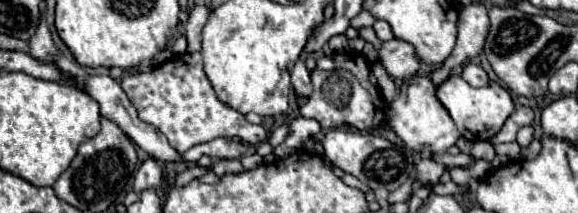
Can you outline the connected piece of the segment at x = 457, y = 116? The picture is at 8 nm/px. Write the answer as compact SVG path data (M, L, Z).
M449 76L443 84L439 84L437 98L449 110L461 136L465 136L471 142L493 138L513 112L513 100L511 100L509 92L505 88L501 88L497 82L493 82L487 88L473 88L461 76Z

